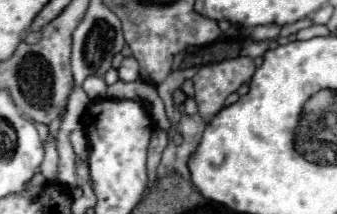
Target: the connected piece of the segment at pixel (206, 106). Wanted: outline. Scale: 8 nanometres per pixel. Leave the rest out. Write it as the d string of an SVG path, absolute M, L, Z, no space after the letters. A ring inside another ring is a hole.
M235 57L221 63L211 63L199 69L193 77L195 101L205 121L223 107L225 99L235 93L243 83L249 83L255 75L255 63L251 57Z

